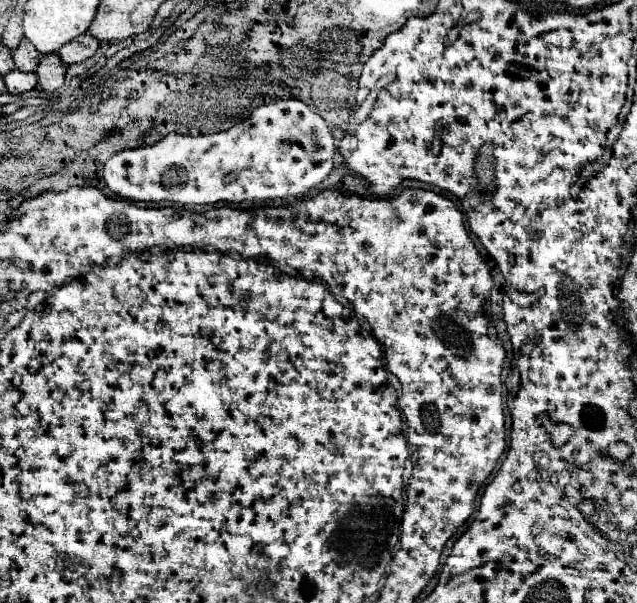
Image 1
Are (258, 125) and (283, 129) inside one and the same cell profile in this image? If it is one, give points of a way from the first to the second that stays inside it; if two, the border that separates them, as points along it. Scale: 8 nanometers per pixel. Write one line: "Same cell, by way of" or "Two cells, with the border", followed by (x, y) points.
Same cell, by way of (271, 134)

